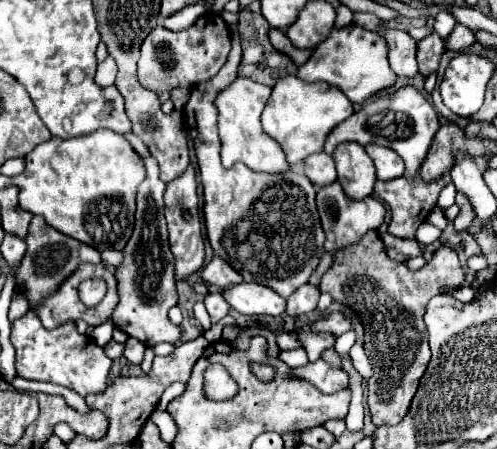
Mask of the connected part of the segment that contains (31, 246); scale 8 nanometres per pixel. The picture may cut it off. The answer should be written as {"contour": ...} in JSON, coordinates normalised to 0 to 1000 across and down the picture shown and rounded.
{"contour":[[[66,481],[62,499],[58,499],[58,521],[54,521],[54,566],[42,584],[42,592],[34,597],[34,633],[42,633],[54,655],[58,655],[58,682],[70,682],[74,673],[82,673],[95,655],[103,655],[107,646],[115,646],[115,637],[163,588],[163,584],[183,584],[183,588],[199,588],[203,570],[187,548],[171,548],[123,517],[115,517],[111,508],[95,503],[95,494],[82,481]]]}

